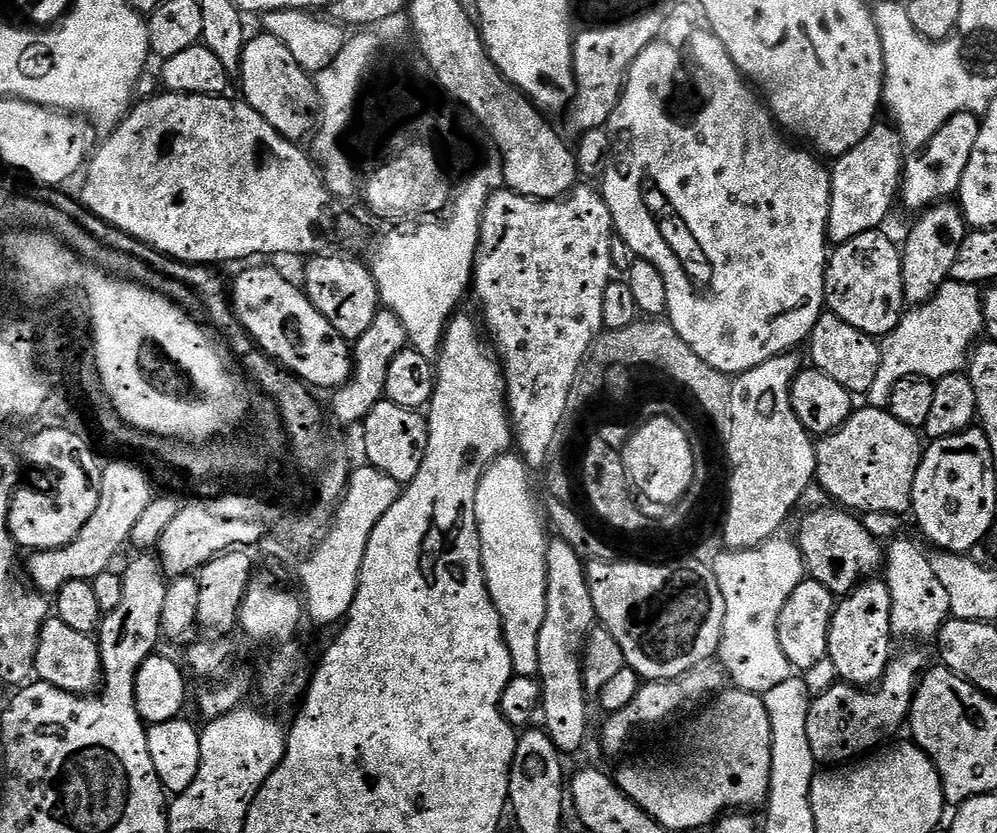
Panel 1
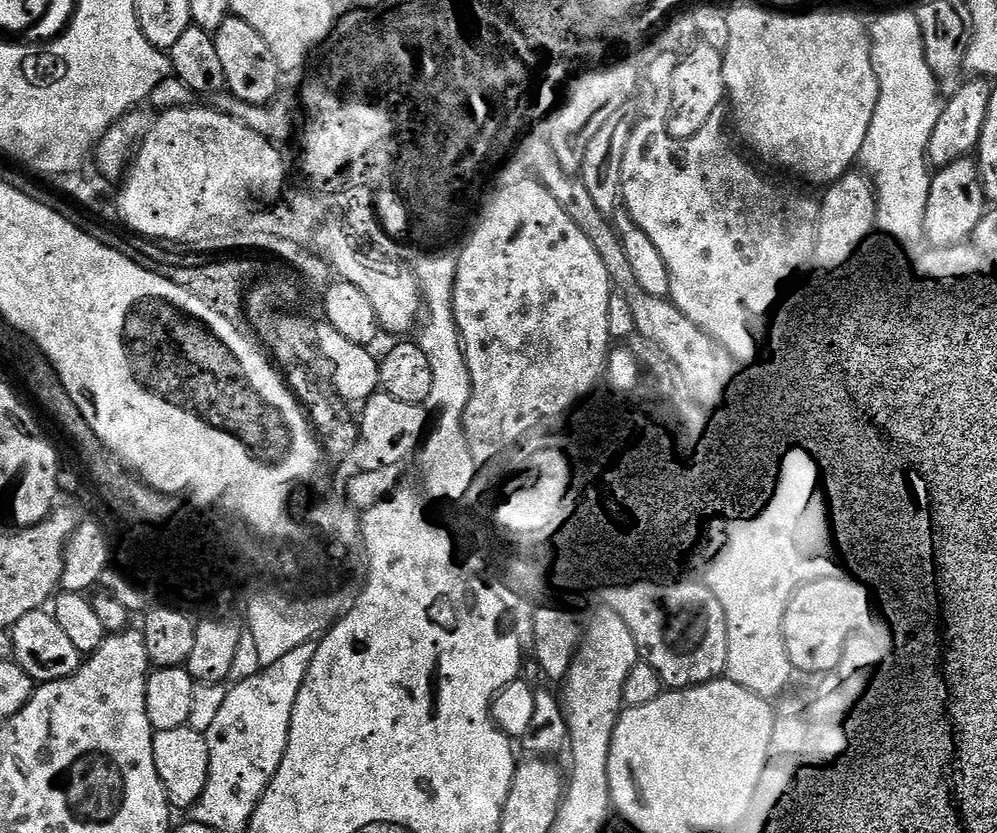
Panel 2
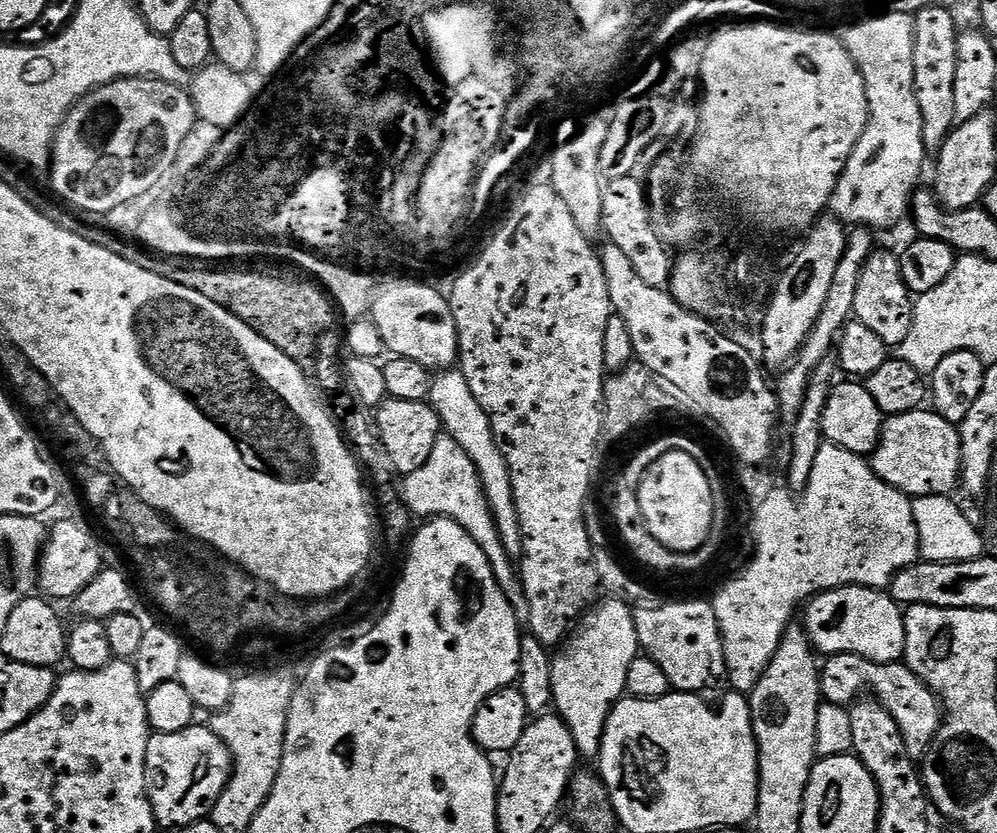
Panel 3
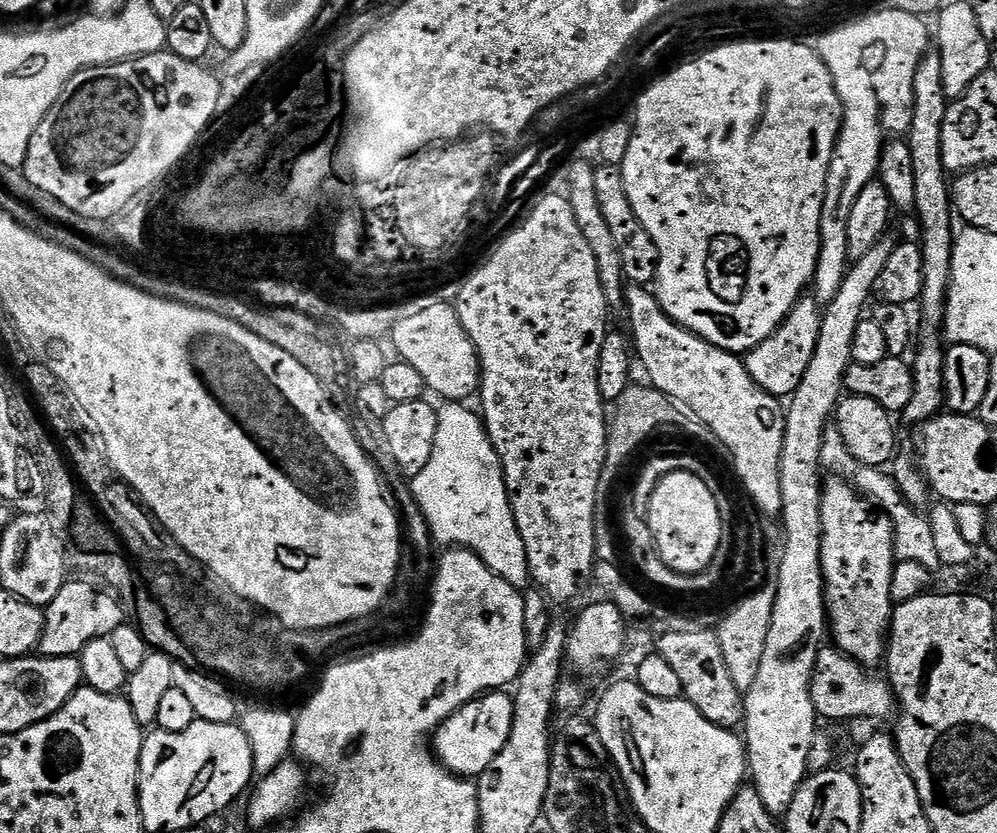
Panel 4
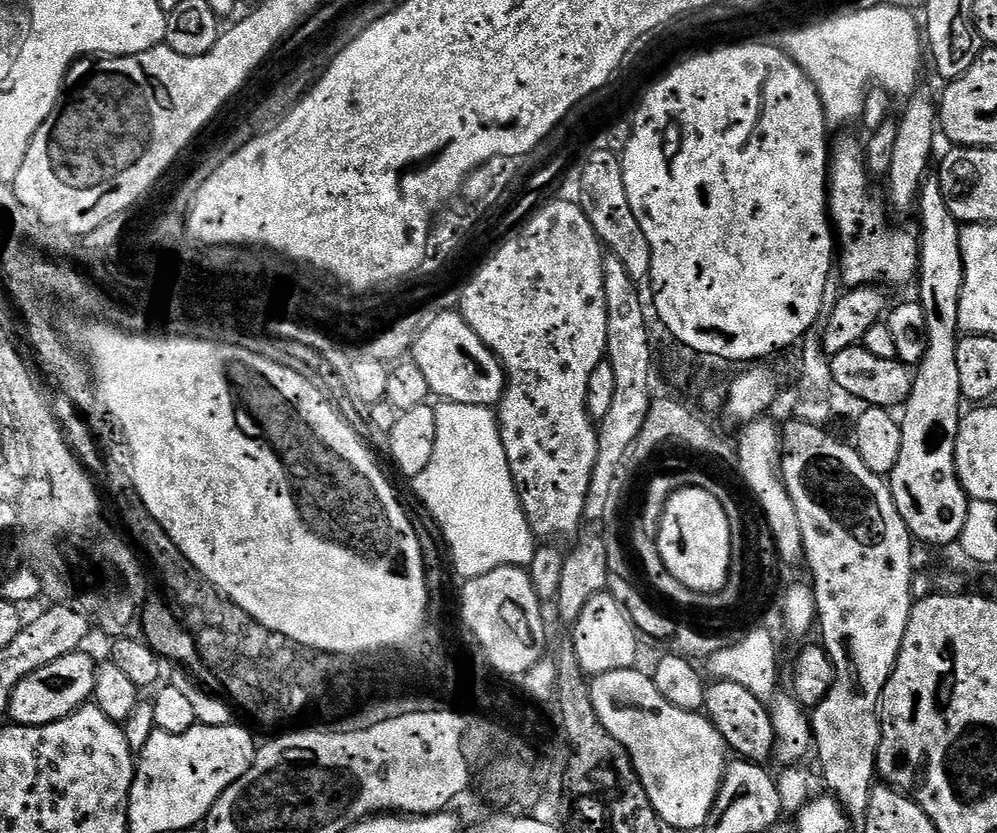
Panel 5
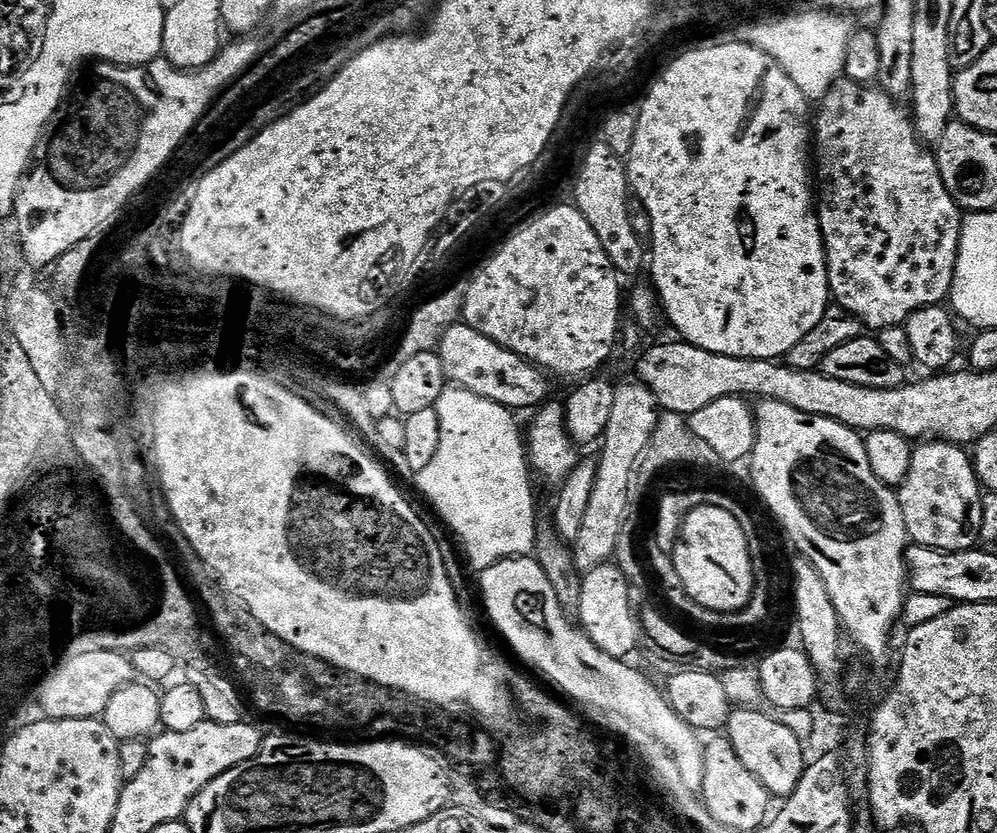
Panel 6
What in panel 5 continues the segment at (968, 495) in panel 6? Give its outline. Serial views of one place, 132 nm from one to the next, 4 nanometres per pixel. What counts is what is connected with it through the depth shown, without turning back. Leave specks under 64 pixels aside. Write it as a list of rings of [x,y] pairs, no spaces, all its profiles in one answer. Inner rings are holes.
[[[928,178],[920,186],[920,296],[918,302],[926,314],[928,345],[912,377],[912,393],[899,417],[902,450],[890,477],[894,506],[902,514],[913,541],[943,546],[959,541],[966,526],[970,497],[964,493],[956,469],[956,439],[962,415],[962,397],[958,386],[958,306],[964,285],[964,259],[960,221],[950,214],[939,179]]]

